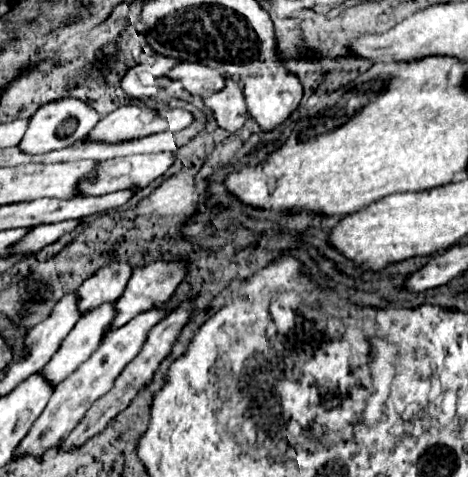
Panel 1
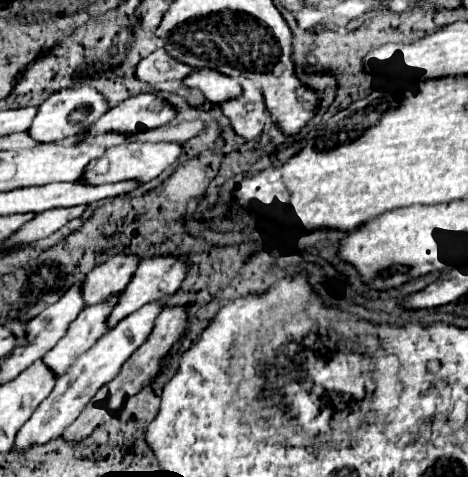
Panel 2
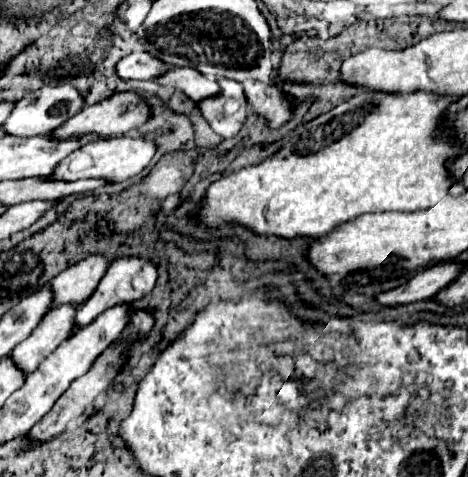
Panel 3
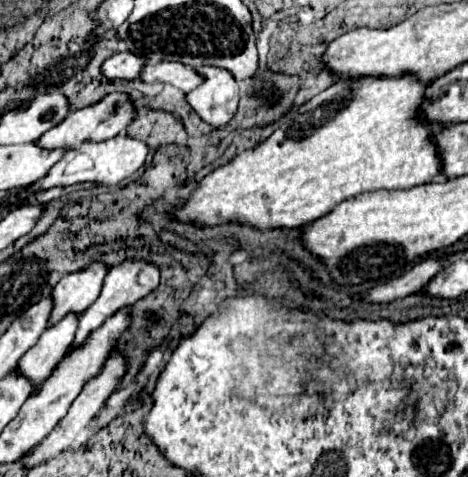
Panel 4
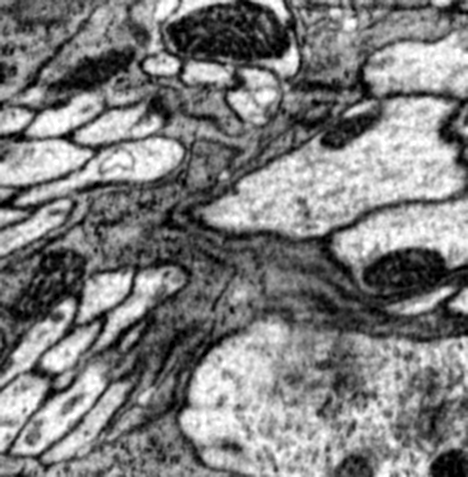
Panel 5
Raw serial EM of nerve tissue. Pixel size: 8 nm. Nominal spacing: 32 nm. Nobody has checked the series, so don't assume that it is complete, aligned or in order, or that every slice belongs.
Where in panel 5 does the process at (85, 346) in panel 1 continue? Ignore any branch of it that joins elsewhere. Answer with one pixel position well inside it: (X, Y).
(64, 355)

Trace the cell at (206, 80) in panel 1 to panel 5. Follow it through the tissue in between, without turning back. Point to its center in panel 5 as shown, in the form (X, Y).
(195, 72)

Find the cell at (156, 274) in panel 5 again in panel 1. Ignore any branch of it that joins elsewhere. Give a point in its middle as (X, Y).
(156, 284)

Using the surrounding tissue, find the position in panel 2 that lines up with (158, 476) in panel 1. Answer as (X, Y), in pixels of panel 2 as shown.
(162, 463)

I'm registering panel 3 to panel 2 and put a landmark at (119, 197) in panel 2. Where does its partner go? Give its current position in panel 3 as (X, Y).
(98, 192)

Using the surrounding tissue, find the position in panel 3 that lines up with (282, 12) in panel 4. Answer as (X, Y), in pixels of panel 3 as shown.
(297, 27)

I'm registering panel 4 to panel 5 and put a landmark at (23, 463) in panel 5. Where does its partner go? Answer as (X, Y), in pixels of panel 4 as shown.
(0, 472)

